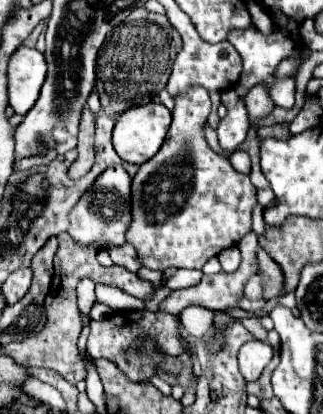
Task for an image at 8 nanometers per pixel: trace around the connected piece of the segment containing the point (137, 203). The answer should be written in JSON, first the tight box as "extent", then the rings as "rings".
{"extent":[126,87,256,271],"rings":[[[192,87],[190,91],[174,97],[172,125],[160,147],[160,151],[140,165],[132,179],[132,221],[126,231],[126,241],[136,249],[140,263],[148,269],[164,271],[168,267],[202,269],[210,257],[216,257],[222,249],[238,245],[238,241],[252,231],[252,209],[256,201],[256,187],[248,175],[232,169],[230,161],[214,153],[204,139],[204,123],[210,115],[210,97],[204,87]]]}

